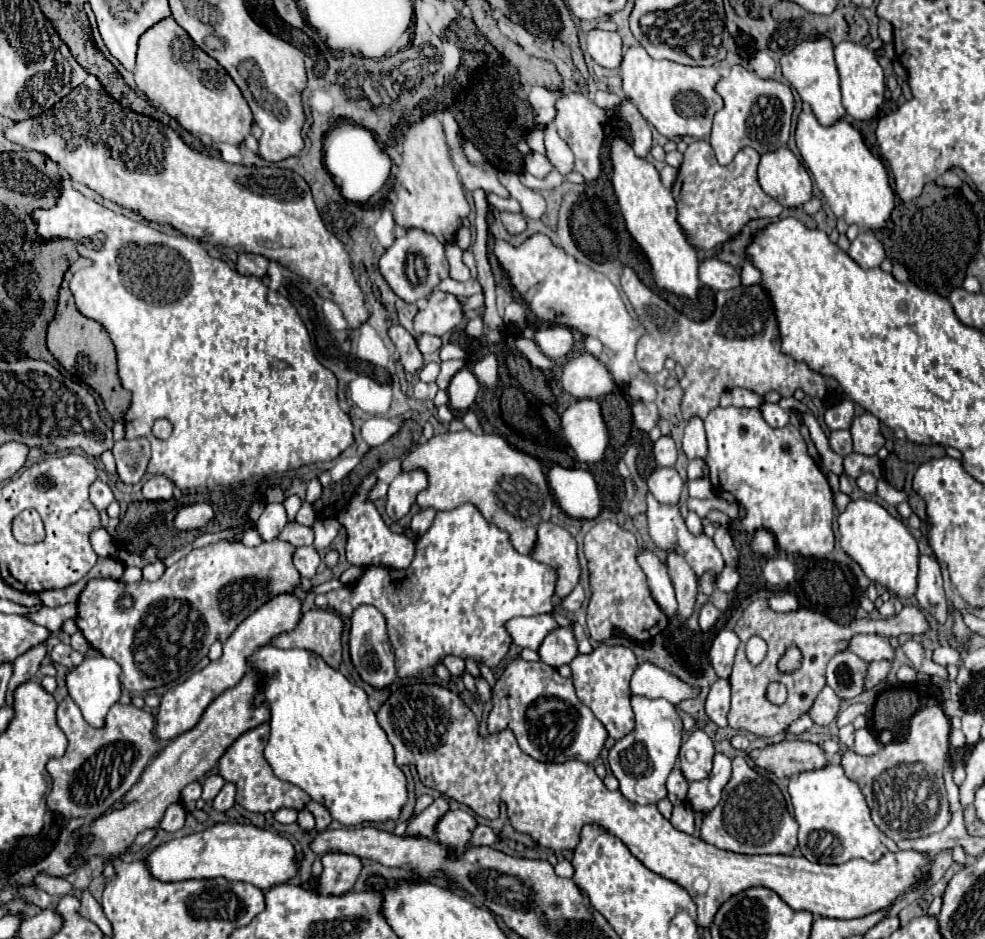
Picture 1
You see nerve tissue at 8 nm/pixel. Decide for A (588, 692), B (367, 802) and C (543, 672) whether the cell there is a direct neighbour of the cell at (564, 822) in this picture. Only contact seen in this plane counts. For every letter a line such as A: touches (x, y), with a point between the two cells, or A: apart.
A: apart
B: touches (387, 740)
C: touches (534, 758)

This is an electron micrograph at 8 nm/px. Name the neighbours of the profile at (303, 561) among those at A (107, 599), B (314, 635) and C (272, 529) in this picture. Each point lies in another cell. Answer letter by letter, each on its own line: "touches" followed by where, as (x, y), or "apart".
A: touches (294, 564)
B: apart
C: apart

